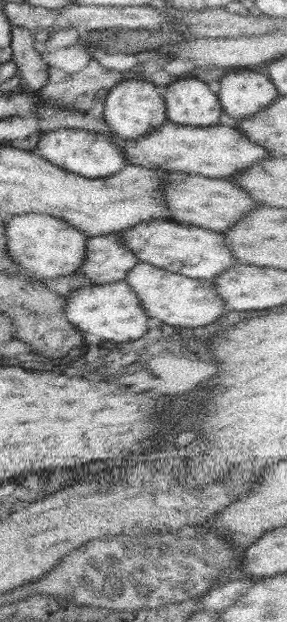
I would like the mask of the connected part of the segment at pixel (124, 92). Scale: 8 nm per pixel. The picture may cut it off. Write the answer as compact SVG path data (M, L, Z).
M126 77L109 90L103 106L104 121L109 124L114 134L124 140L134 140L147 135L160 128L168 119L161 87L146 79L134 80Z

